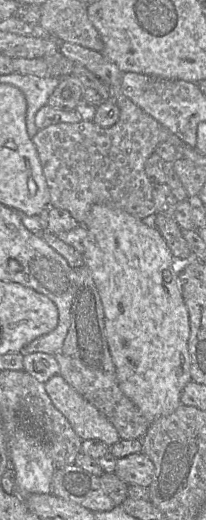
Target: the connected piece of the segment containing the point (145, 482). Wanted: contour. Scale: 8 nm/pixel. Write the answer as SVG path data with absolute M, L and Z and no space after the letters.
M133 453L118 458L114 474L127 485L149 487L153 481L155 467L144 453Z

